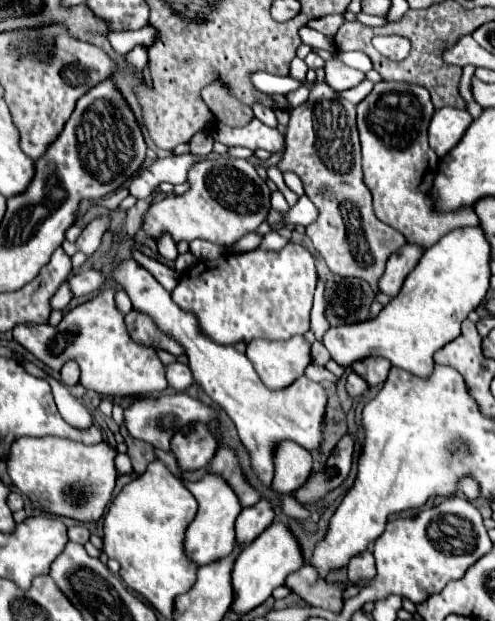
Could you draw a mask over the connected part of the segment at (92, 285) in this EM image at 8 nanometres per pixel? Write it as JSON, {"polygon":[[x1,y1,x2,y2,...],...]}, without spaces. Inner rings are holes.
{"polygon":[[86,269,86,271,80,271,74,277,70,277,68,285,70,285,72,297,84,297,84,295,98,291,98,287,102,287,104,281,106,281,106,277,100,271]]}

